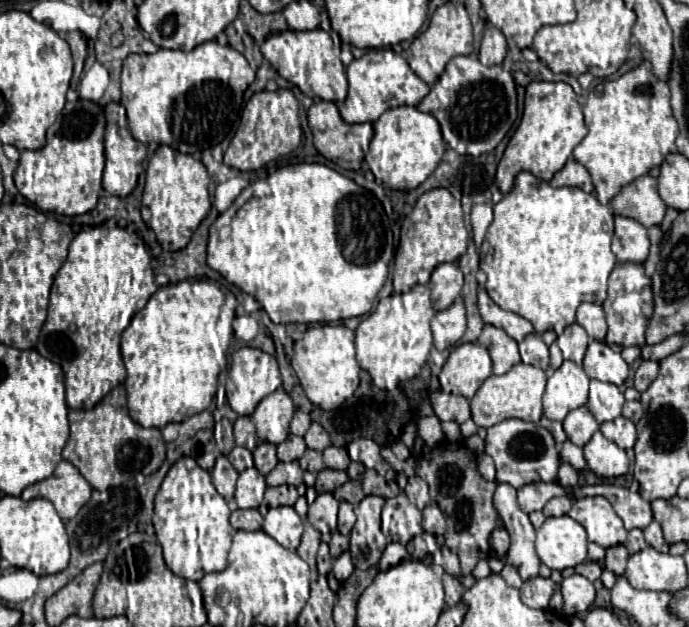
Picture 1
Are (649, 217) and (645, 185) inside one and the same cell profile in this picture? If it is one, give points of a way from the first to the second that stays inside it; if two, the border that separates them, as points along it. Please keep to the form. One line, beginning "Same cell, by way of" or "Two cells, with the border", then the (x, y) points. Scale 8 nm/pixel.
Same cell, by way of (650, 202)

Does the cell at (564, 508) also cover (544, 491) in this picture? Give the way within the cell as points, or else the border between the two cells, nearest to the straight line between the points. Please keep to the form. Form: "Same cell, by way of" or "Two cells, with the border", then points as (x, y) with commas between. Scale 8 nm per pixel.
Two cells, with the border (542, 511), (544, 509), (544, 506), (550, 500), (552, 500), (552, 498), (567, 496), (567, 498), (569, 498), (572, 501)

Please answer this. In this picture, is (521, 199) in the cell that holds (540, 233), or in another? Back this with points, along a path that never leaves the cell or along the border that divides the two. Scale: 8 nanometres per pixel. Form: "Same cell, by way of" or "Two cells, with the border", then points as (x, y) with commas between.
Same cell, by way of (547, 221)

